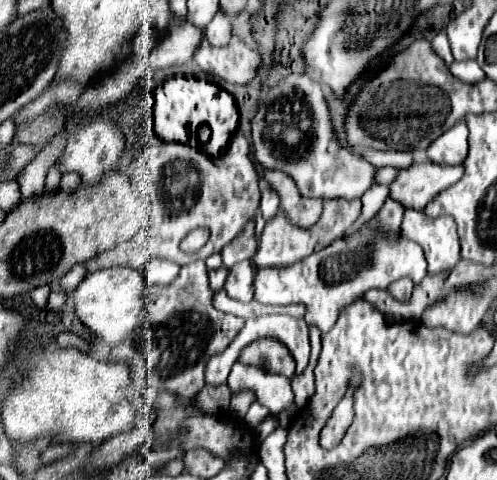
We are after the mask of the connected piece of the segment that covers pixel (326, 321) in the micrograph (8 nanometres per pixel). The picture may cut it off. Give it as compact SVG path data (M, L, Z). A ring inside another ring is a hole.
M364 226L356 236L344 240L336 240L328 248L320 250L318 254L308 256L302 262L294 262L282 268L264 266L256 272L254 278L254 300L260 304L294 304L302 302L306 306L306 322L316 324L322 332L328 332L340 316L340 310L364 292L378 288L386 290L386 286L402 276L410 276L414 284L418 284L426 276L426 260L422 248L416 242L408 242L400 238L396 246L374 238L374 234Z

